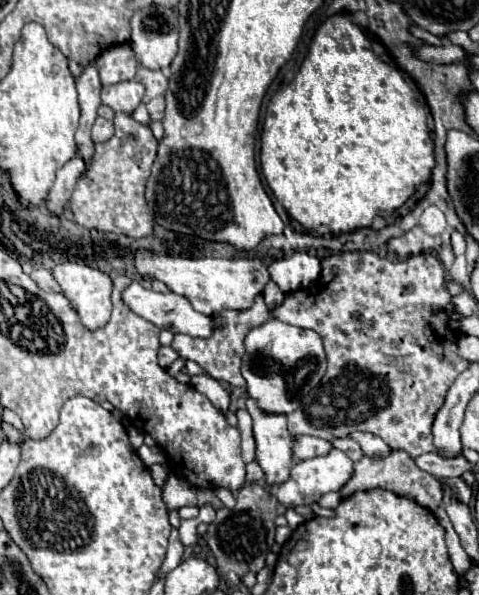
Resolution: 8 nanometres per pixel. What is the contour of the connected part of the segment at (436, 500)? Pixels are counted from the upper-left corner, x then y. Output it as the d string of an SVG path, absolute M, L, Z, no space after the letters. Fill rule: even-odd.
M391 452L387 458L379 458L379 460L371 460L371 458L363 458L359 462L355 462L355 474L353 478L345 484L345 488L341 490L341 498L349 498L351 494L359 492L359 490L375 490L375 488L383 488L389 490L401 498L409 498L413 502L417 502L419 506L425 506L427 510L435 510L441 504L443 492L441 492L441 484L437 482L437 478L433 478L431 474L421 472L413 458L407 452Z

